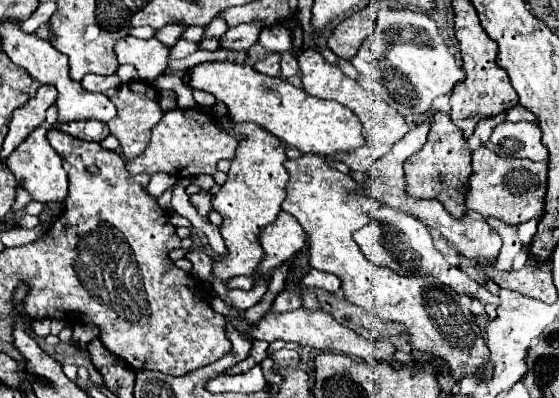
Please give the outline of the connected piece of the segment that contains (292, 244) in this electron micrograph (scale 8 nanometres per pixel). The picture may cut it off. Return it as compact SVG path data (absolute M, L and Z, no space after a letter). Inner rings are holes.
M281 212L279 218L261 232L259 241L263 246L265 258L261 260L257 272L253 278L257 280L271 280L271 272L279 268L283 262L287 262L299 248L305 246L305 230L297 222L295 216Z

